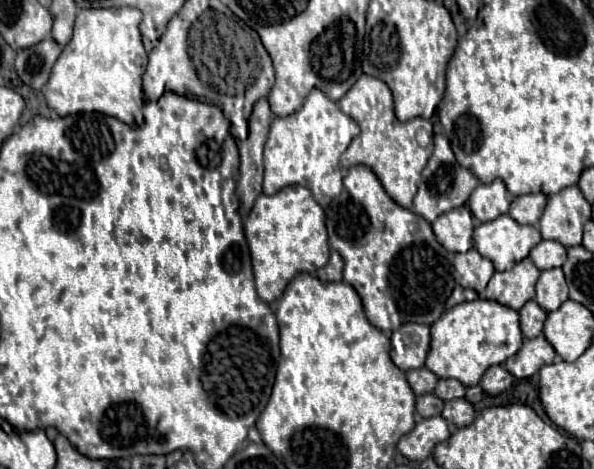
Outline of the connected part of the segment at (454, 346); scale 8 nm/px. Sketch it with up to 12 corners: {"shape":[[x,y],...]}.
{"shape":[[477,298],[431,324],[425,368],[475,386],[521,348],[519,314]]}

